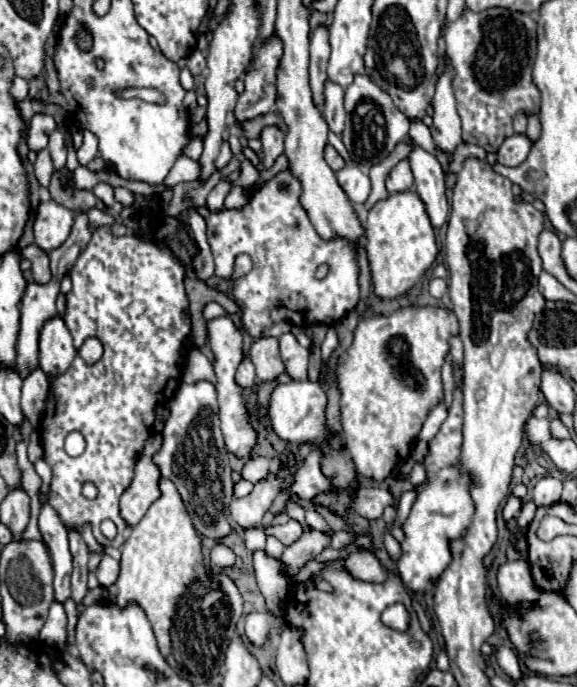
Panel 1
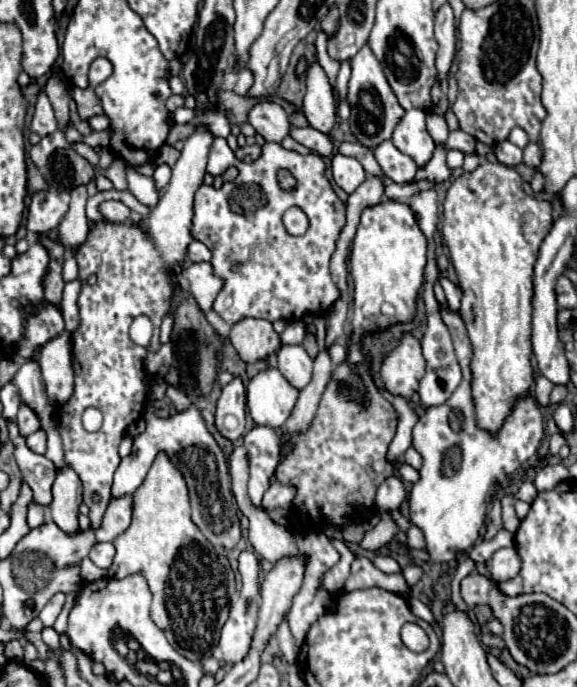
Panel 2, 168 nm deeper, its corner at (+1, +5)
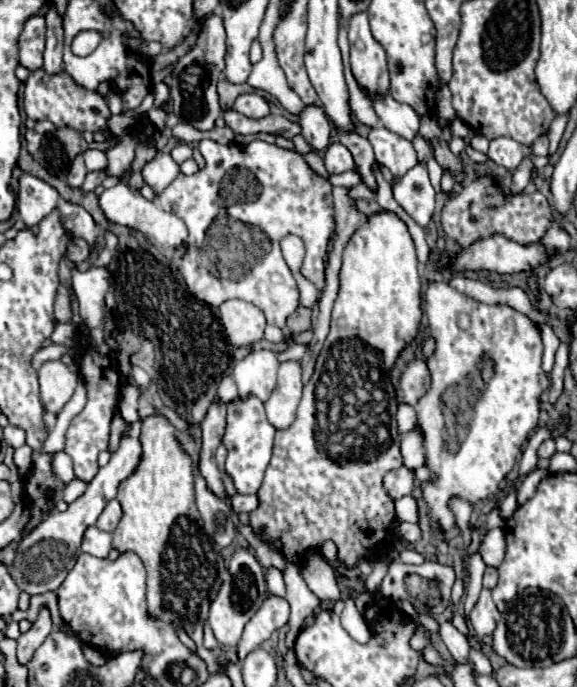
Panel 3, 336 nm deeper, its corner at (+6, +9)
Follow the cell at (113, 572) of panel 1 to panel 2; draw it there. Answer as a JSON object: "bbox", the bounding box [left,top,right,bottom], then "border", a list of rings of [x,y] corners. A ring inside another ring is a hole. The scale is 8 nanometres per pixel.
{"bbox":[89,543,115,569],"border":[[[95,543],[93,549],[89,551],[89,559],[91,559],[97,567],[103,567],[103,569],[109,569],[109,567],[111,567],[113,557],[115,557],[115,547],[113,547],[113,543]]]}

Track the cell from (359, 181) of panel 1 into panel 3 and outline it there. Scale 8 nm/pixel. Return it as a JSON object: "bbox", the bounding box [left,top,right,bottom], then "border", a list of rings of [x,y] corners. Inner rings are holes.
{"bbox":[324,143,354,175],"border":[[[332,143],[332,145],[328,145],[326,155],[324,155],[324,163],[326,163],[328,173],[332,173],[332,175],[340,175],[340,173],[344,173],[344,171],[354,169],[352,153],[350,153],[342,143]]]}

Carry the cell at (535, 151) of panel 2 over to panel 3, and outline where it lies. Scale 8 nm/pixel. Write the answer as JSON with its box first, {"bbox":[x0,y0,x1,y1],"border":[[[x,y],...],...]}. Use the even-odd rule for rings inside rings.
{"bbox":[512,157,534,193],"border":[[[530,157],[522,159],[522,163],[516,167],[514,171],[514,179],[512,179],[512,193],[520,193],[524,191],[524,187],[530,183],[532,179],[532,171],[534,171],[534,165],[530,161]]]}

